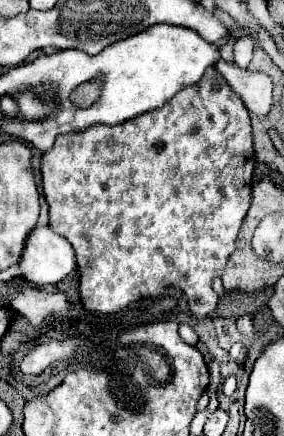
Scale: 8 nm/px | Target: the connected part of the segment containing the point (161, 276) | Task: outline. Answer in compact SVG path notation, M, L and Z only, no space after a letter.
M208 68L208 72L204 74L204 80L200 84L182 88L162 108L144 112L144 114L136 116L134 120L126 120L124 124L114 124L114 126L94 124L94 126L86 128L84 132L70 132L70 134L58 136L54 146L42 156L42 184L44 184L44 196L50 206L50 226L60 236L68 238L76 252L82 306L90 312L114 314L114 312L126 308L134 300L158 296L166 286L176 286L188 296L190 310L196 312L198 318L208 316L216 308L216 302L218 302L218 294L212 290L212 280L222 274L228 256L234 252L234 240L238 236L242 220L251 204L254 162L256 162L256 156L254 156L254 148L252 148L250 114L248 114L246 106L242 104L240 96L224 82L224 78L216 72L216 68Z

